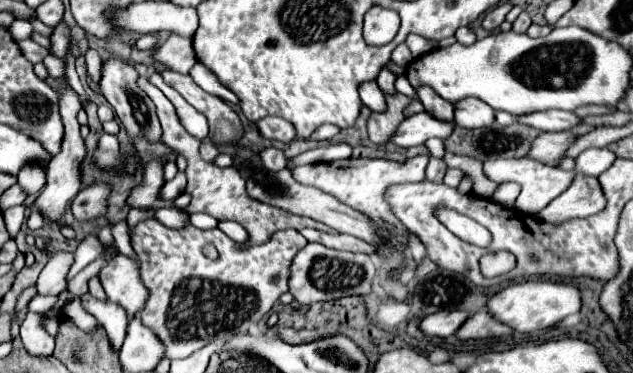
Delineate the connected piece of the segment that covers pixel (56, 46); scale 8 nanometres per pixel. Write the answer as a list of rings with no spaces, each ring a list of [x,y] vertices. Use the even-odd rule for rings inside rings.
[[[63,20],[61,24],[57,24],[49,36],[51,40],[51,48],[49,48],[49,54],[57,56],[59,60],[67,60],[67,50],[69,50],[69,44],[71,44],[71,26]]]

